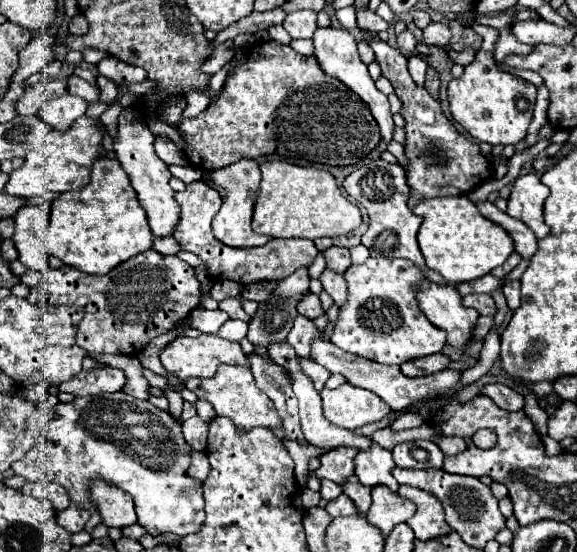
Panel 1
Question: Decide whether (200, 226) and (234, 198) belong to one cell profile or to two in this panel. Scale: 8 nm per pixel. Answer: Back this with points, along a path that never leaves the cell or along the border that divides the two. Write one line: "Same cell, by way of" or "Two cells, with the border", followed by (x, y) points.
Two cells, with the border (221, 198), (221, 208), (212, 220), (212, 232), (222, 244), (240, 249), (265, 246), (273, 239)

